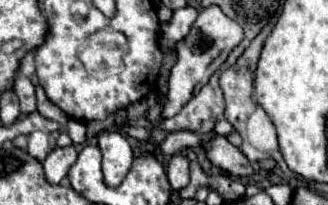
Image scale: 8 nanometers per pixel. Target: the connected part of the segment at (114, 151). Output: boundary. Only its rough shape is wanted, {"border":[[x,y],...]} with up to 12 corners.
{"border":[[100,133],[104,183],[118,187],[134,161],[120,133]]}

